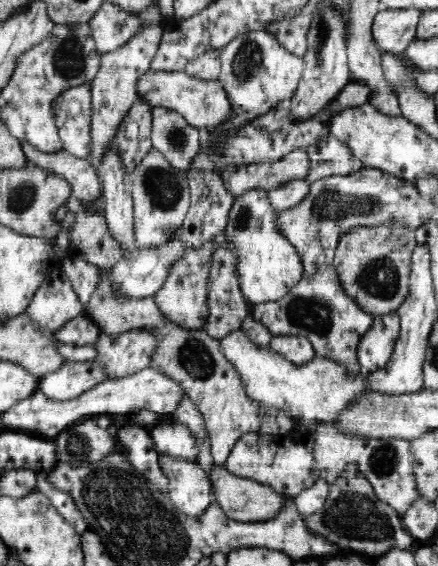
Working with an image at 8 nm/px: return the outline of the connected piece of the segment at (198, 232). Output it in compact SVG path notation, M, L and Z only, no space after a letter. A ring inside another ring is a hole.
M193 167L188 171L187 179L190 186L190 205L183 224L170 236L170 240L183 241L189 247L200 248L212 237L223 237L228 212L236 197L223 186L214 170L197 171Z

